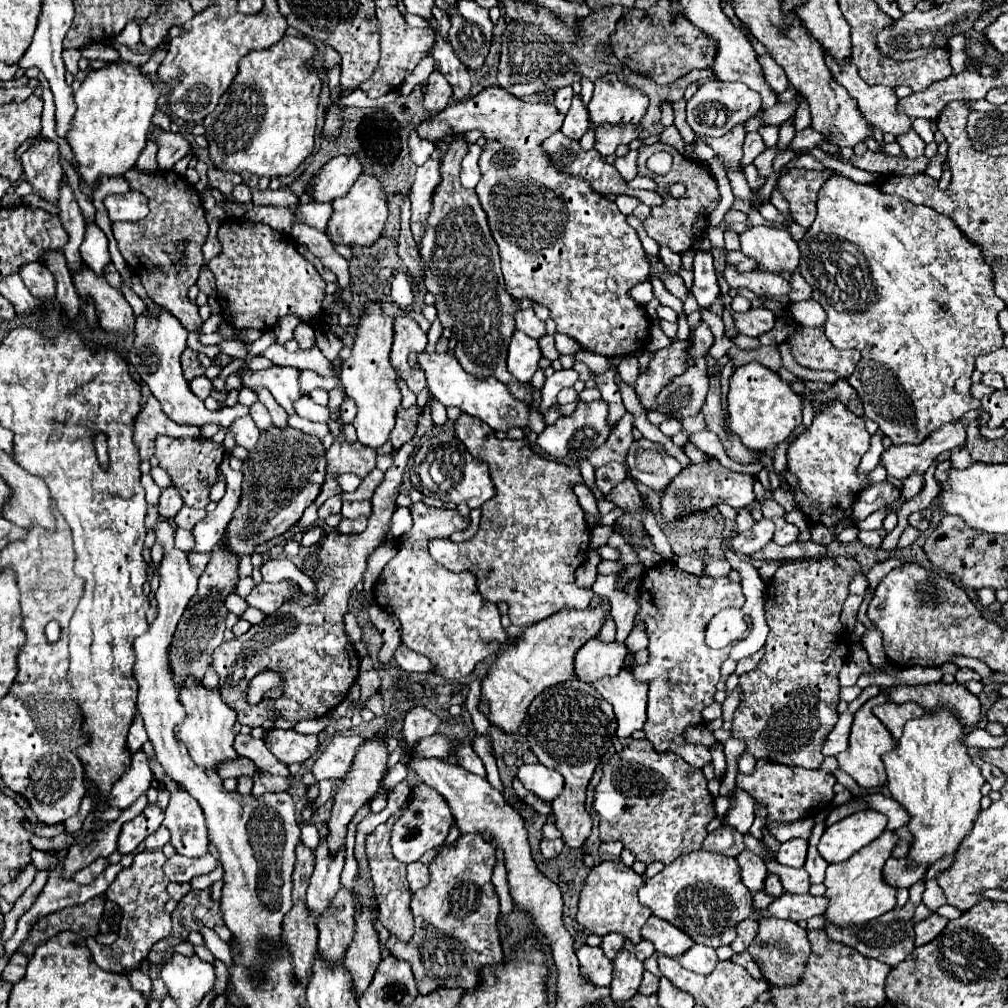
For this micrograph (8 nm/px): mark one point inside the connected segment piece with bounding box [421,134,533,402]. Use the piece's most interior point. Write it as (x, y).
(460, 260)

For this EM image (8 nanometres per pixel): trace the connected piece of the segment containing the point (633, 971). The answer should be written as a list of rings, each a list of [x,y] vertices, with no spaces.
[[[621,950],[615,958],[615,970],[613,970],[613,982],[611,982],[611,996],[615,1002],[631,1000],[637,994],[637,988],[643,978],[643,962],[637,960],[627,950]]]

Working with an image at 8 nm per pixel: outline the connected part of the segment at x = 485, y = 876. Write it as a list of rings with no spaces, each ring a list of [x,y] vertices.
[[[465,834],[459,836],[453,844],[447,844],[439,850],[439,854],[429,862],[429,884],[419,888],[411,898],[411,912],[415,918],[415,934],[411,944],[403,944],[399,938],[389,936],[385,948],[401,960],[411,964],[415,974],[419,994],[433,992],[435,988],[475,988],[479,982],[479,974],[485,966],[495,966],[503,960],[499,930],[497,930],[497,916],[499,916],[499,898],[491,884],[491,874],[495,866],[495,848],[485,842],[479,834]]]

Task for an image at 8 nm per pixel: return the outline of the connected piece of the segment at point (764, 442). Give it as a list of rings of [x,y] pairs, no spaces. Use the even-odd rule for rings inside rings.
[[[759,362],[739,366],[729,388],[729,426],[749,450],[769,450],[783,442],[801,424],[801,396],[795,394],[779,374]]]

